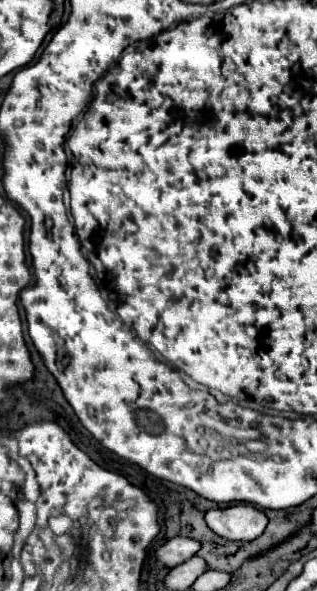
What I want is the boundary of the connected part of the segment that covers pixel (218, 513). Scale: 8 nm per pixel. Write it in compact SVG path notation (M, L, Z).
M234 504L208 510L204 520L214 534L226 540L254 540L264 532L268 524L266 514L250 504Z

